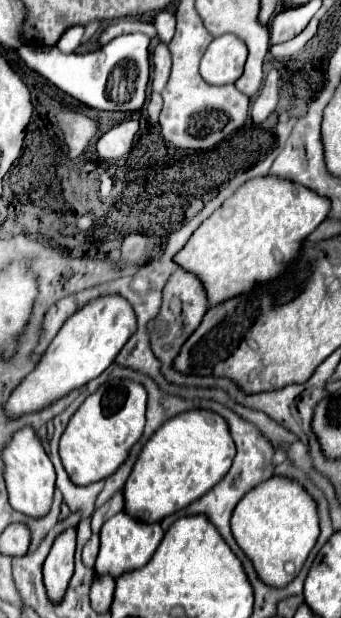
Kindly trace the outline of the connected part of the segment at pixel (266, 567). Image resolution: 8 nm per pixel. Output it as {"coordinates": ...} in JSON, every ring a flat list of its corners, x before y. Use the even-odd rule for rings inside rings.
{"coordinates":[[271,476,271,480,265,480,259,484,259,488,251,488,251,492,247,492,247,496,243,496,243,500,237,504,231,518,231,530,241,550,251,556,259,578,271,586,287,586,293,576,283,570,283,564,291,560,297,570,301,570,317,542,317,502,299,480]]}

